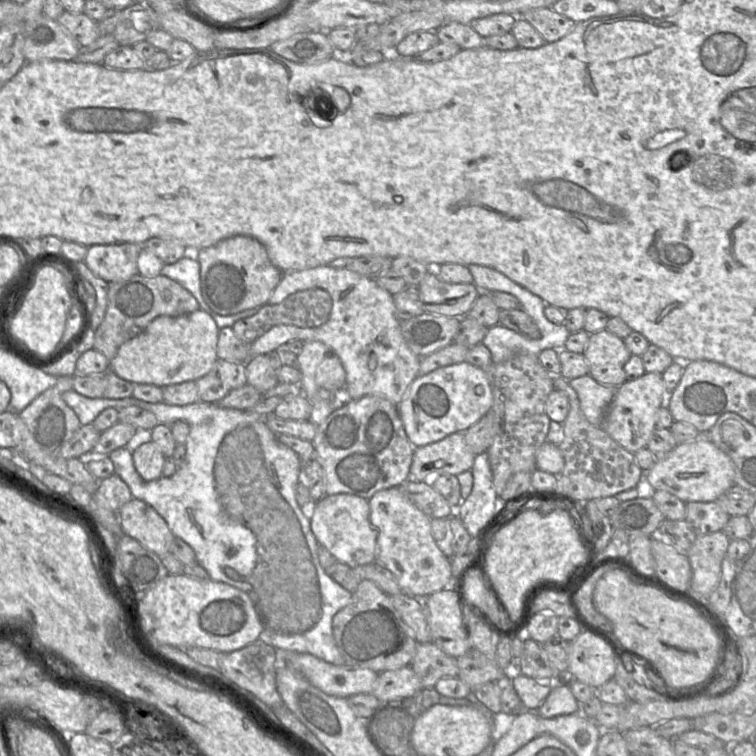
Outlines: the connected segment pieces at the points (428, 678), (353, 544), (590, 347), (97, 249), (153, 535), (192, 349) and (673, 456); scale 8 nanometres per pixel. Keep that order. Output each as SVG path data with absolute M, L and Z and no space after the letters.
M418 643L410 665L423 689L435 689L438 680L458 677L457 659L445 654L434 643Z
M346 493L326 495L315 503L310 525L318 544L336 561L353 569L377 560L378 532L370 523L368 499Z
M607 329L589 335L583 353L589 365L589 375L597 382L612 387L619 387L626 381L625 364L632 355L624 339Z
M129 242L93 245L88 247L84 262L109 283L126 281L138 274L137 259L142 247Z
M132 498L118 511L122 534L132 537L157 555L170 552L175 536L157 511Z
M200 309L181 316L160 316L118 348L110 360L109 369L133 384L151 384L161 388L197 381L212 369L218 359L219 330L214 319Z
M700 436L696 440L678 444L668 455L656 459L654 465L645 472L643 484L647 491L666 491L685 503L716 501L734 484L734 464L731 458L719 449L708 437Z

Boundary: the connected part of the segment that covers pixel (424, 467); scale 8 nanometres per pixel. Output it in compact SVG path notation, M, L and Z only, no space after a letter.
M464 432L450 434L440 441L414 449L409 480L430 483L431 479L435 479L442 474L457 476L462 472L472 469L475 456L466 444Z

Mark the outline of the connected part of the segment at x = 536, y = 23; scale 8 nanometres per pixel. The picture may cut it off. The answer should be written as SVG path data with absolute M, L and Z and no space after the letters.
M551 7L536 8L521 17L529 22L546 42L555 42L566 36L576 23L553 11Z

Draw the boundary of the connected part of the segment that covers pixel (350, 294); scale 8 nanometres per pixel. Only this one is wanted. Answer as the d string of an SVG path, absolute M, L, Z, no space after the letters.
M343 264L323 265L283 273L267 303L278 304L291 294L293 294L291 300L285 302L298 302L295 322L276 325L268 330L249 346L251 356L267 355L293 340L320 341L334 349L341 359L346 372L346 389L350 398L358 399L367 395L375 395L386 398L394 405L399 405L408 387L419 375L422 357L416 355L404 340L400 320L395 316L392 295L378 286L375 280L351 271Z

